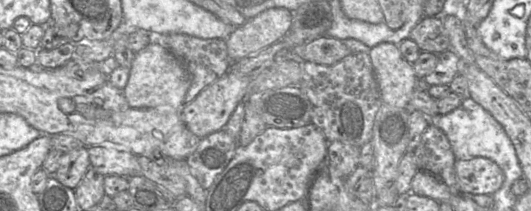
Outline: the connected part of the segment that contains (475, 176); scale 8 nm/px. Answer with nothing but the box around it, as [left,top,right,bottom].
[455,157,504,195]

